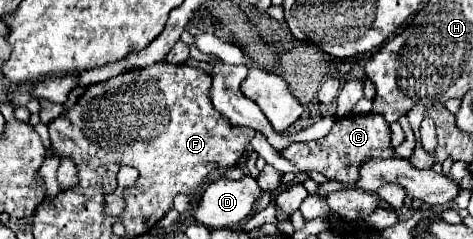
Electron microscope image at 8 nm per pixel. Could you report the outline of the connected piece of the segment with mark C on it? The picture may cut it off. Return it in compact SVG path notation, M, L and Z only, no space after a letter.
M351 115L335 119L331 133L321 141L307 141L307 143L291 143L283 151L281 157L291 161L299 171L319 171L327 179L337 179L343 183L357 181L357 169L363 159L369 157L395 157L393 147L389 145L389 131L387 123L381 115Z

